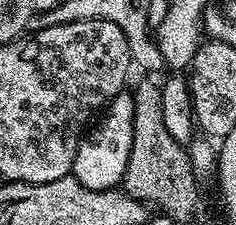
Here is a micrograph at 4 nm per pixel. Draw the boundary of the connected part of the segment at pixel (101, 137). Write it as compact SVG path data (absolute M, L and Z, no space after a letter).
M129 93L116 95L104 108L100 116L101 124L97 128L94 126L77 146L71 174L79 181L79 185L96 191L111 191L124 180L127 157L131 157L134 117L133 96Z

